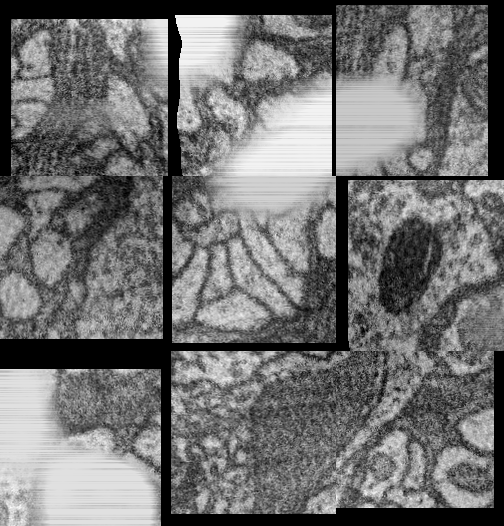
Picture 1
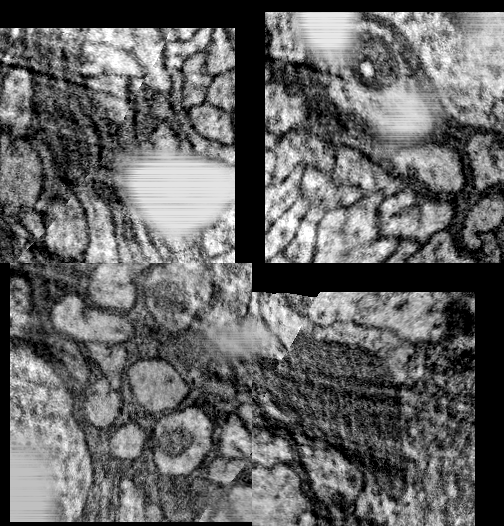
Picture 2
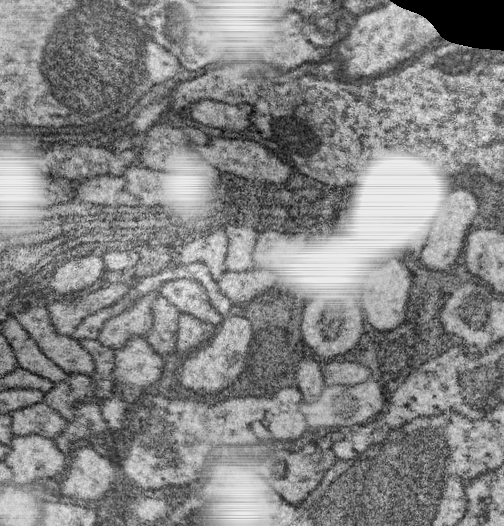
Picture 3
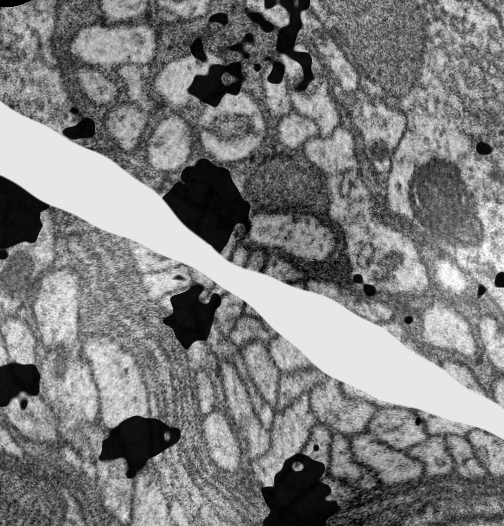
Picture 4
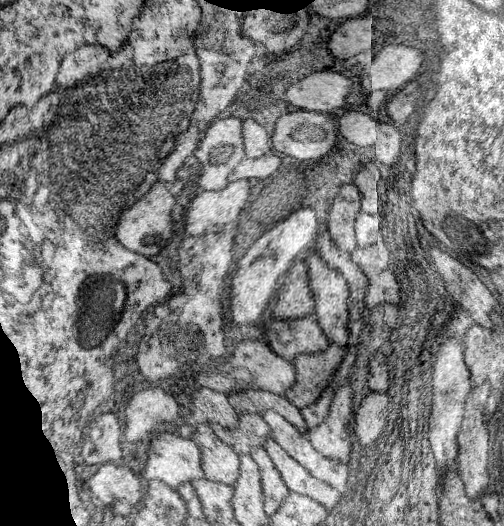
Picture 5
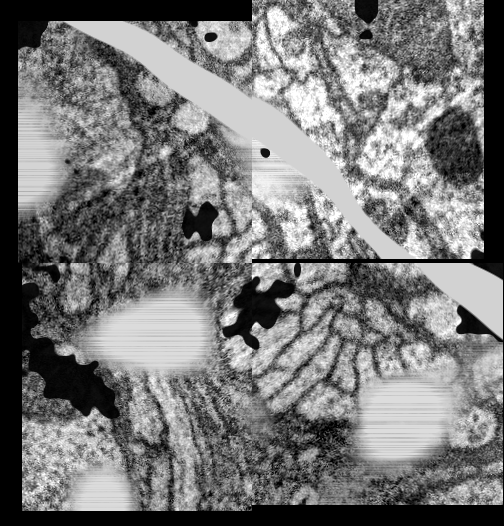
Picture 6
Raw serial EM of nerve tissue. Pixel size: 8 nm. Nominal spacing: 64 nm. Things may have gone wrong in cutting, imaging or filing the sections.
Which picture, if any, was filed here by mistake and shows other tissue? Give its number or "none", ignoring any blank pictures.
none

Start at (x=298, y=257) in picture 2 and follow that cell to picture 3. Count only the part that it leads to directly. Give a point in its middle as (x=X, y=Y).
(x=19, y=379)

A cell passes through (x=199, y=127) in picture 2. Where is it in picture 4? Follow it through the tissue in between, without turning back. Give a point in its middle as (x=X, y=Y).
(x=264, y=374)

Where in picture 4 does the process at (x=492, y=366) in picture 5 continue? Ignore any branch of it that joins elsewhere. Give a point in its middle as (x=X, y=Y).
(x=73, y=396)

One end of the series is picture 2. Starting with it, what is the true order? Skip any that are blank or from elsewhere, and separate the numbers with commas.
2, 6, 1, 5, 3, 4

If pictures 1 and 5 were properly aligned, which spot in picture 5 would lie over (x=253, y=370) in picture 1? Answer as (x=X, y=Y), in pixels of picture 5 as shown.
(x=55, y=73)

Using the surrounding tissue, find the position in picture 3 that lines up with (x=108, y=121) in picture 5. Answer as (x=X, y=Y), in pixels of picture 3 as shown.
(x=399, y=496)

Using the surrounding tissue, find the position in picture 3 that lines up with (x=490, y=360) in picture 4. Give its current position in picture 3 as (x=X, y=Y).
(x=57, y=505)

